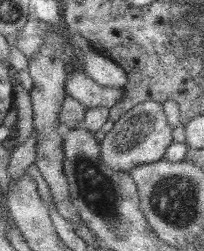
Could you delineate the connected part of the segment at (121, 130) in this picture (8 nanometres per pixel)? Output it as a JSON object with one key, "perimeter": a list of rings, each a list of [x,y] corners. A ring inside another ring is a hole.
{"perimeter":[[[156,101],[138,103],[114,121],[113,128],[100,142],[102,161],[109,168],[119,172],[129,172],[136,166],[159,162],[164,159],[169,147],[174,143],[172,130],[166,120],[162,103]]]}

